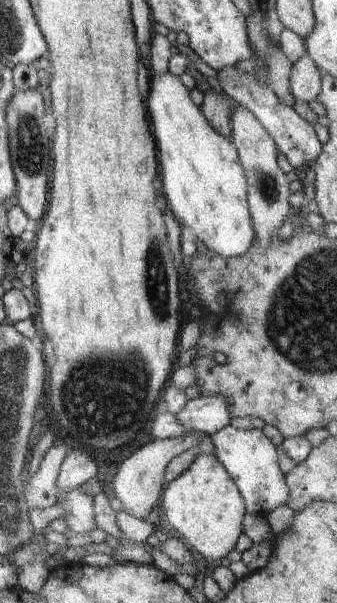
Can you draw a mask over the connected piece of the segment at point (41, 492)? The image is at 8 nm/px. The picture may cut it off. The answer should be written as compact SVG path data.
M56 440L54 446L46 452L38 472L23 486L28 508L30 506L46 511L55 504L58 494L57 479L67 453L66 444L62 440Z

